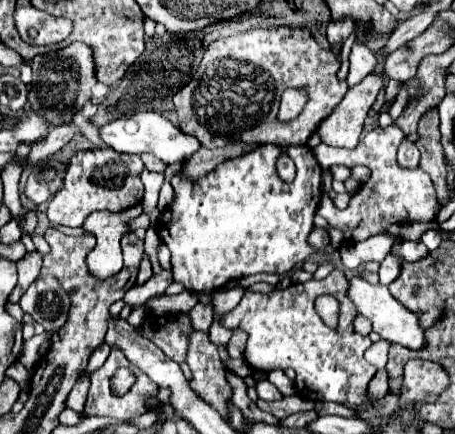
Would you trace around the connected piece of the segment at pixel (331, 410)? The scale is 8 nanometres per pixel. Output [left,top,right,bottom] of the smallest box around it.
[316,403,354,417]

